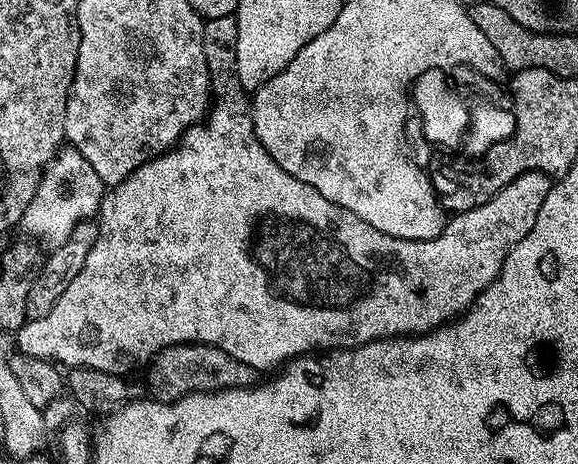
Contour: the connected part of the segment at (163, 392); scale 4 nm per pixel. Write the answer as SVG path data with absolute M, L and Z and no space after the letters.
M169 345L155 355L148 366L150 389L159 401L178 401L190 393L208 393L216 389L244 389L259 380L259 370L232 359L228 351L211 345Z

